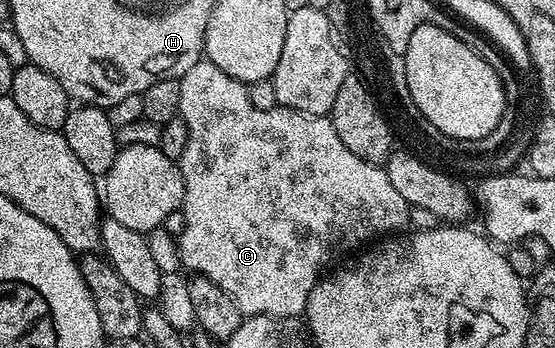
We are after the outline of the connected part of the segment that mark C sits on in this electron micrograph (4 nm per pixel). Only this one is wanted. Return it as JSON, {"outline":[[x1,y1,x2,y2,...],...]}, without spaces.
{"outline":[[207,59,194,63,194,67,190,67,190,71,186,71,186,75,182,75,178,80,180,82,180,111,178,115,186,123,188,132,186,151,182,151,178,162,184,176,182,208,186,215,186,231,182,231,182,235,178,239,180,261,186,268,193,269,191,271,193,274,218,283,218,287,222,287,222,291,226,291,226,295,230,295,230,299,234,299,234,303,238,303,238,307,245,317,257,317,258,315,300,317,308,305,310,291,314,291,317,281,333,264,333,262,331,263,332,257,340,257,343,253,348,252,351,254,353,251,359,250,365,243,372,243,385,235,395,234,409,224,410,207,406,203,406,199,402,199,402,195,398,195,398,190,390,184,387,168,381,167,375,161,358,159,358,155,354,155,354,151,350,151,350,147,346,147,346,143,342,143,342,139,338,139,338,131,334,131,331,116,319,117,283,107,262,111,260,108,254,107,254,103,250,103,248,85,245,82,235,81,230,75,226,75,226,71,222,71,213,61]]}

